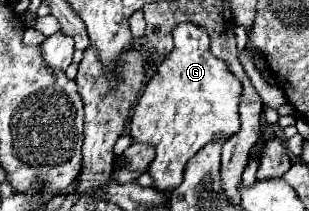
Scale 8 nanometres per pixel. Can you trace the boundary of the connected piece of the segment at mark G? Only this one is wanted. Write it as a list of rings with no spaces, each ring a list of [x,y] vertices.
[[[180,23],[172,35],[174,51],[164,57],[144,87],[130,121],[132,141],[148,143],[156,151],[148,173],[154,179],[154,189],[162,193],[170,193],[182,183],[184,167],[204,145],[212,139],[232,137],[240,129],[238,101],[242,85],[226,63],[210,53],[208,33],[198,25]]]

